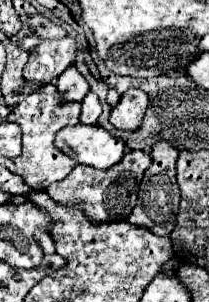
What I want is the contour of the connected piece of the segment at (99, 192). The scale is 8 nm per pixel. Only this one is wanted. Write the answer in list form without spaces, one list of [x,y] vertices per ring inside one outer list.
[[[130,151],[126,153],[116,165],[110,169],[98,171],[84,165],[76,165],[76,169],[62,181],[52,183],[46,193],[60,205],[80,205],[82,213],[88,217],[90,223],[112,223],[124,221],[132,213],[136,199],[138,199],[138,185],[144,177],[144,171],[150,167],[152,159],[144,151]]]

